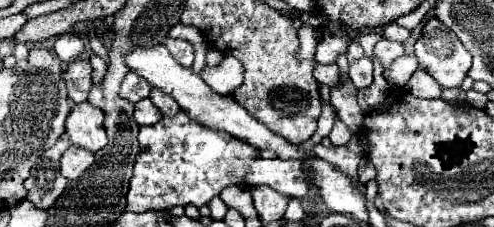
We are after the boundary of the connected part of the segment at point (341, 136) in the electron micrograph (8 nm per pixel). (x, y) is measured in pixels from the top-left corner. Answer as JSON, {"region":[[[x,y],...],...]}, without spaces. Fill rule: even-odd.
{"region":[[[336,118],[334,128],[332,128],[332,132],[330,132],[330,140],[332,140],[332,144],[334,144],[334,146],[342,146],[342,144],[346,144],[346,142],[350,140],[350,136],[352,136],[352,132],[342,124],[340,118]]]}

